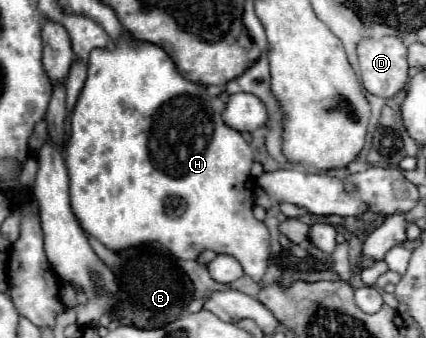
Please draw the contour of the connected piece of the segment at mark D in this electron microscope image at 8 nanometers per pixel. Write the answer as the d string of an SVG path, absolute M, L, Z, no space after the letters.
M362 38L356 54L362 84L370 94L392 98L408 82L406 46L396 38Z

